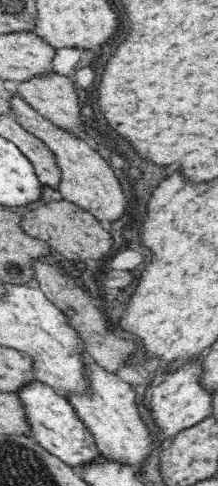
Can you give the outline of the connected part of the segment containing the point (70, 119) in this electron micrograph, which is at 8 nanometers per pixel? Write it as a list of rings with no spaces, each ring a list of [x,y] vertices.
[[[46,72],[18,83],[17,94],[52,124],[84,137],[85,123],[72,80],[58,72]]]

